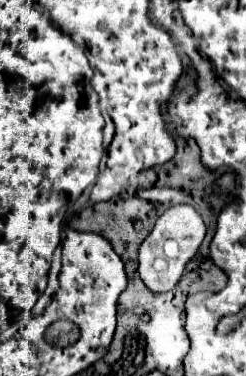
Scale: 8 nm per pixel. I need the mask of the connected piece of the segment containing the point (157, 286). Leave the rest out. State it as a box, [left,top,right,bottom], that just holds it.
[139,205,205,293]

